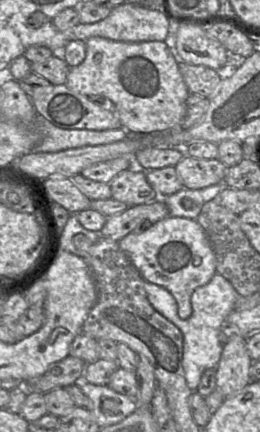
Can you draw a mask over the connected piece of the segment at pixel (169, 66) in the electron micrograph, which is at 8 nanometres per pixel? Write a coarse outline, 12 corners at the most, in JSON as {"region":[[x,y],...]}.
{"region":[[85,41],[65,85],[128,133],[181,123],[190,92],[164,41]]}

